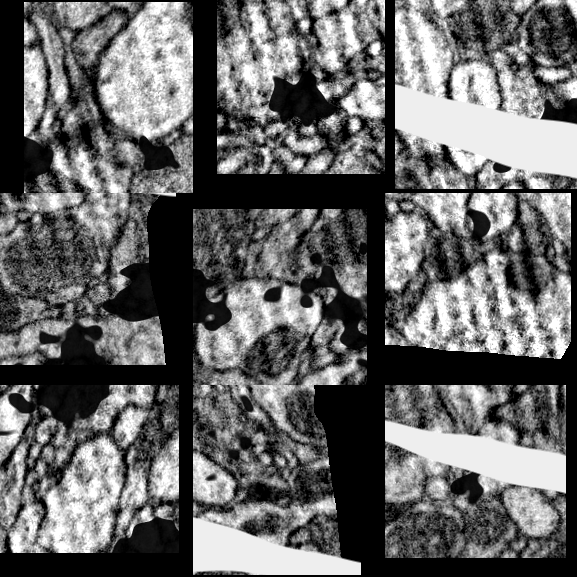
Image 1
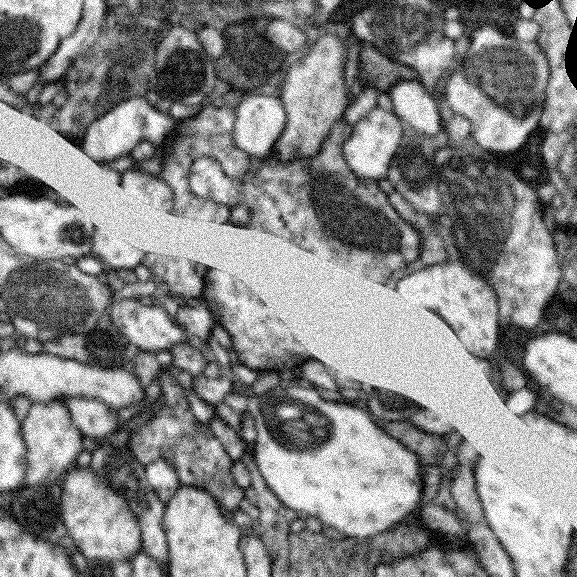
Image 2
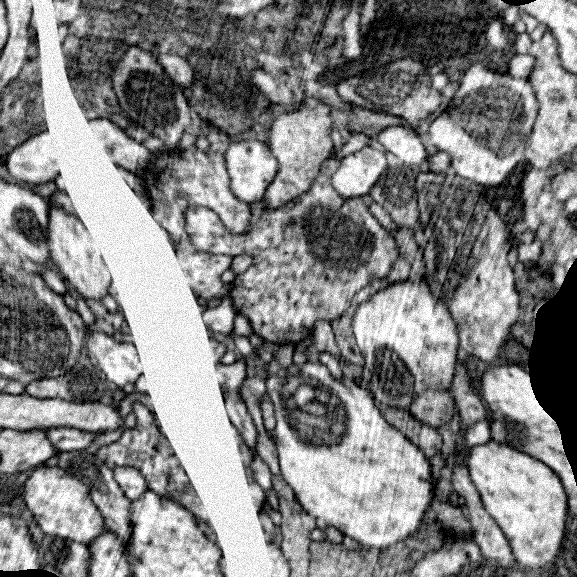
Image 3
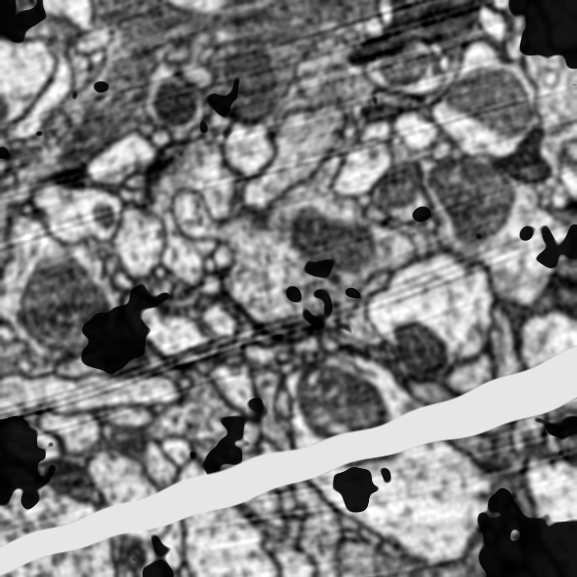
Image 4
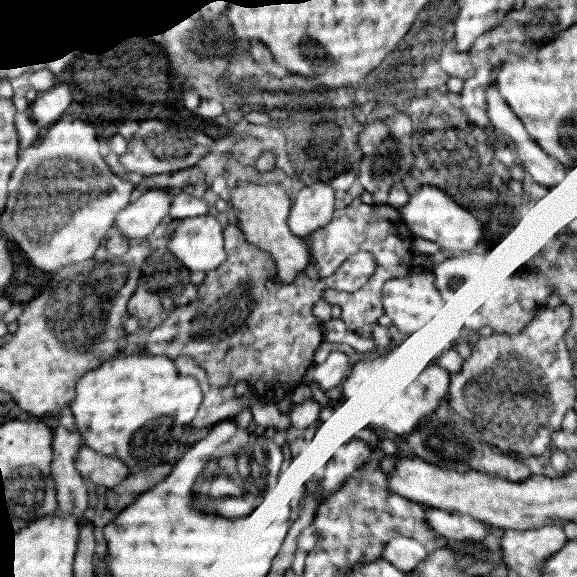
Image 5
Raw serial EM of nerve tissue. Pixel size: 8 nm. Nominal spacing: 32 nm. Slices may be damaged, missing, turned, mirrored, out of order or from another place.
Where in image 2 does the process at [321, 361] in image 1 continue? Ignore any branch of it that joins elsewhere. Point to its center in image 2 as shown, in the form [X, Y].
[328, 396]

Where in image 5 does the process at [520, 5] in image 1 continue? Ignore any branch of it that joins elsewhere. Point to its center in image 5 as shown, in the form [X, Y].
[371, 137]

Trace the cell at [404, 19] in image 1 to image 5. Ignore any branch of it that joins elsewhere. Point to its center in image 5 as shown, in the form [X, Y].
[262, 208]

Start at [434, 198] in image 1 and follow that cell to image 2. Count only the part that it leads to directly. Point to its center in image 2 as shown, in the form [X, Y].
[52, 442]

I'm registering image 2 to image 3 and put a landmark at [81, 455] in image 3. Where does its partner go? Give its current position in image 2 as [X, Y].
[112, 448]

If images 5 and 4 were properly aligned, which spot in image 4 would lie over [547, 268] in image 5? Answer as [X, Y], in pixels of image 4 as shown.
[42, 181]

